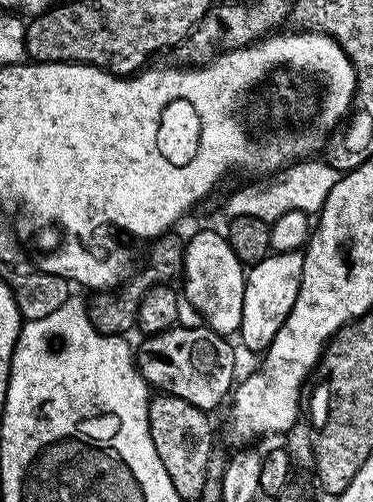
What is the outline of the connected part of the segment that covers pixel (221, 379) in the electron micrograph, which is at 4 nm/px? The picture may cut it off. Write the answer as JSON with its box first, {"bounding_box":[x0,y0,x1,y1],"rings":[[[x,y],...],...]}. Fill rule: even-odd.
{"bounding_box":[136,324,236,412],"rings":[[[179,324],[159,334],[143,337],[141,339],[143,342],[136,346],[136,361],[138,370],[144,376],[147,386],[164,394],[180,396],[180,400],[188,400],[188,404],[192,404],[201,410],[214,412],[214,409],[225,398],[227,401],[228,395],[236,382],[236,377],[234,378],[234,350],[226,343],[229,341],[223,335],[217,334],[215,330],[211,330],[205,324],[197,325],[185,326],[185,324]]]}

